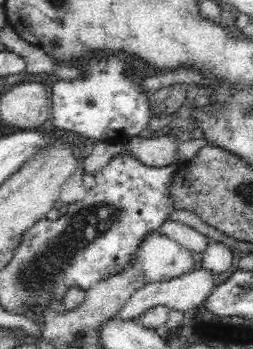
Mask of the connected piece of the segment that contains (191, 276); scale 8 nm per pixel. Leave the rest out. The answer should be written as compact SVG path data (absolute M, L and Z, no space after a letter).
M199 268L191 270L189 273L171 278L162 282L149 283L141 286L126 302L120 311L117 312L112 319L133 319L141 315L143 311L156 305L162 305L169 309L177 309L181 313L195 309L204 299L211 293L215 283L213 282L213 274L209 271Z

